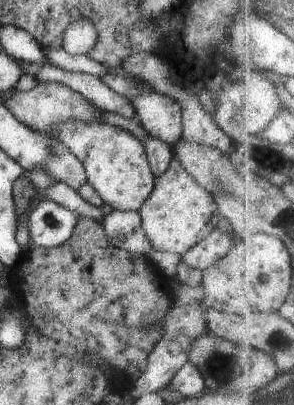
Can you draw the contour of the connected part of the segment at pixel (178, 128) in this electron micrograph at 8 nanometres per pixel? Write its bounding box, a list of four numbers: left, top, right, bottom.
[126,93,183,146]

